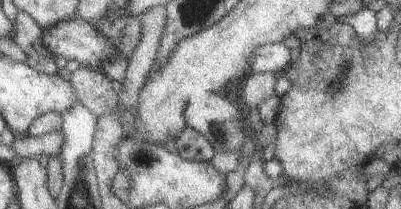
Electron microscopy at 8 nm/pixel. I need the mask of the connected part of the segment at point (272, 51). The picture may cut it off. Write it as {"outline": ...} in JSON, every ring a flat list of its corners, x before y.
{"outline":[[282,42,267,44,255,50,252,72,273,72,282,75,290,67,293,51]]}

